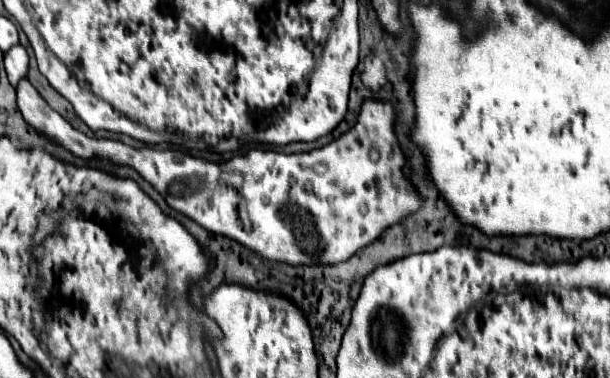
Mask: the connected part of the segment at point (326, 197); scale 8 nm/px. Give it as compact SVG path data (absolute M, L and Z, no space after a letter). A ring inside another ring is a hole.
M21 79L17 85L17 109L29 127L33 127L39 135L47 137L49 141L55 141L75 157L87 161L105 159L115 165L135 169L147 183L151 183L155 191L163 195L163 199L173 211L193 219L195 223L199 223L211 233L221 233L225 237L235 239L237 243L243 243L245 247L257 251L259 255L271 261L281 261L289 265L343 263L349 257L353 257L353 253L357 253L361 247L373 243L383 229L405 219L409 213L415 213L423 203L421 197L415 193L415 189L409 185L409 181L403 177L403 168L407 159L403 151L397 148L399 143L393 133L395 109L389 101L385 103L365 101L355 127L345 135L341 135L337 141L325 145L323 149L313 149L309 153L295 153L295 155L251 149L247 155L236 155L227 160L227 163L209 163L205 159L189 157L181 151L157 151L149 147L133 149L129 145L111 139L91 139L79 133L77 129L73 129L57 111L53 111L27 79ZM371 149L377 151L375 161L369 159ZM239 193L245 197L245 209L249 219L247 223L239 221L237 215Z

